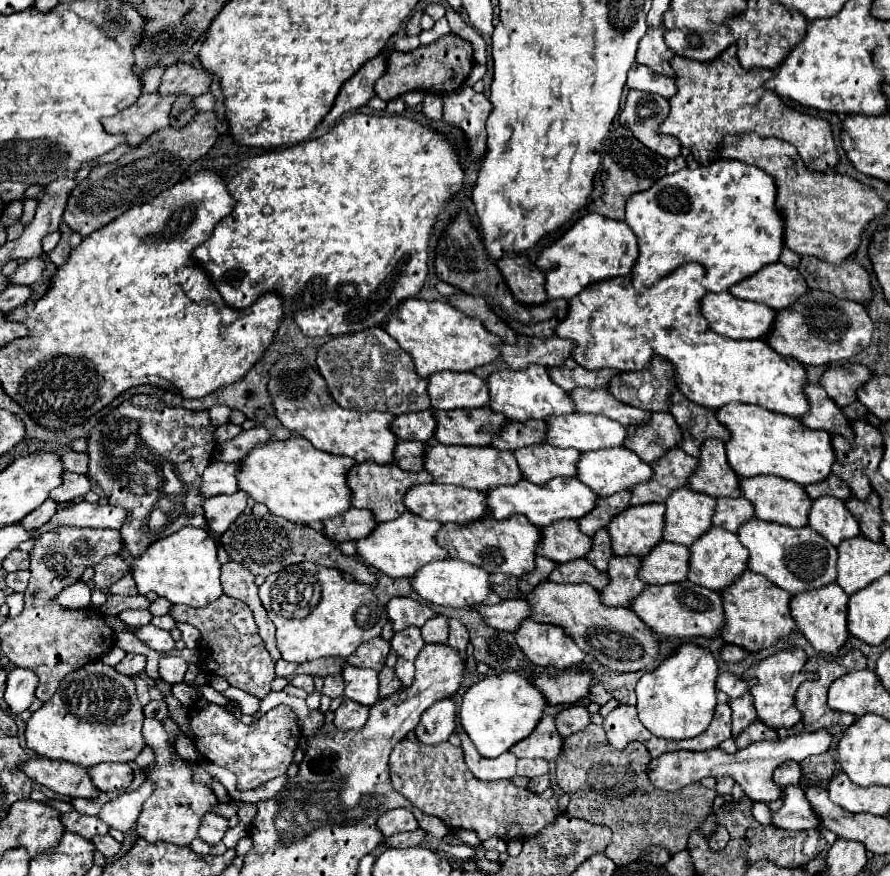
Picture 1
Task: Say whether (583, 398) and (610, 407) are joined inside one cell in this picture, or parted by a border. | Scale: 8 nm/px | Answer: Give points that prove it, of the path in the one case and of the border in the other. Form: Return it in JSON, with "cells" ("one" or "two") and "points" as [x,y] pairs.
{"cells":"one","points":[[597,398]]}

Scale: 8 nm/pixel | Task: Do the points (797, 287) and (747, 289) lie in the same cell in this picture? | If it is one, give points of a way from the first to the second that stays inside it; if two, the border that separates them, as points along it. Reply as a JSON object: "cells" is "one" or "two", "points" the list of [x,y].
{"cells":"one","points":[[775,289],[761,296]]}

